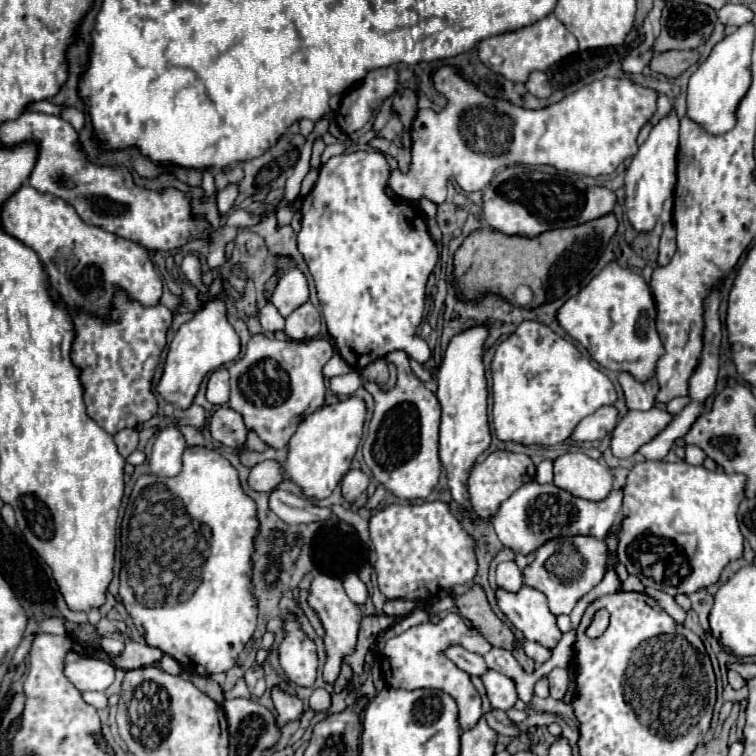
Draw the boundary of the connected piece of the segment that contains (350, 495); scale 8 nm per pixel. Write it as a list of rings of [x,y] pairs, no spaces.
[[[351,469],[341,481],[341,491],[345,501],[355,503],[355,499],[367,489],[367,485],[369,485],[369,477],[361,469]]]

